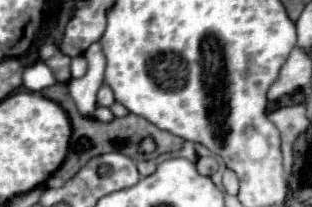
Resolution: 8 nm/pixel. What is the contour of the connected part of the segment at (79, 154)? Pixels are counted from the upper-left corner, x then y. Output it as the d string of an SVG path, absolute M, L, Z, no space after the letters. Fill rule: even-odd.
M54 84L54 86L50 86L50 88L44 88L42 94L44 94L46 98L58 102L58 104L66 110L66 114L68 114L68 118L70 118L70 124L72 124L72 138L70 138L70 152L68 152L68 158L66 158L66 162L60 166L60 170L54 172L54 174L48 178L46 186L50 186L50 188L60 188L60 186L64 186L66 180L70 180L74 174L78 174L80 168L82 168L90 158L94 158L94 156L98 156L98 154L120 152L120 154L126 154L126 156L130 156L130 158L134 158L134 160L148 158L148 156L138 154L138 142L140 142L144 136L152 136L152 138L156 140L158 150L156 150L154 154L178 152L178 150L182 150L182 146L184 146L184 140L182 140L182 138L178 138L178 136L174 136L174 134L170 134L170 132L162 132L162 130L154 128L154 124L150 124L150 122L148 122L146 118L142 118L142 116L130 114L130 116L126 116L126 118L114 118L112 122L100 122L100 120L96 120L96 118L86 118L86 116L82 116L82 114L78 112L76 104L72 102L66 84Z

